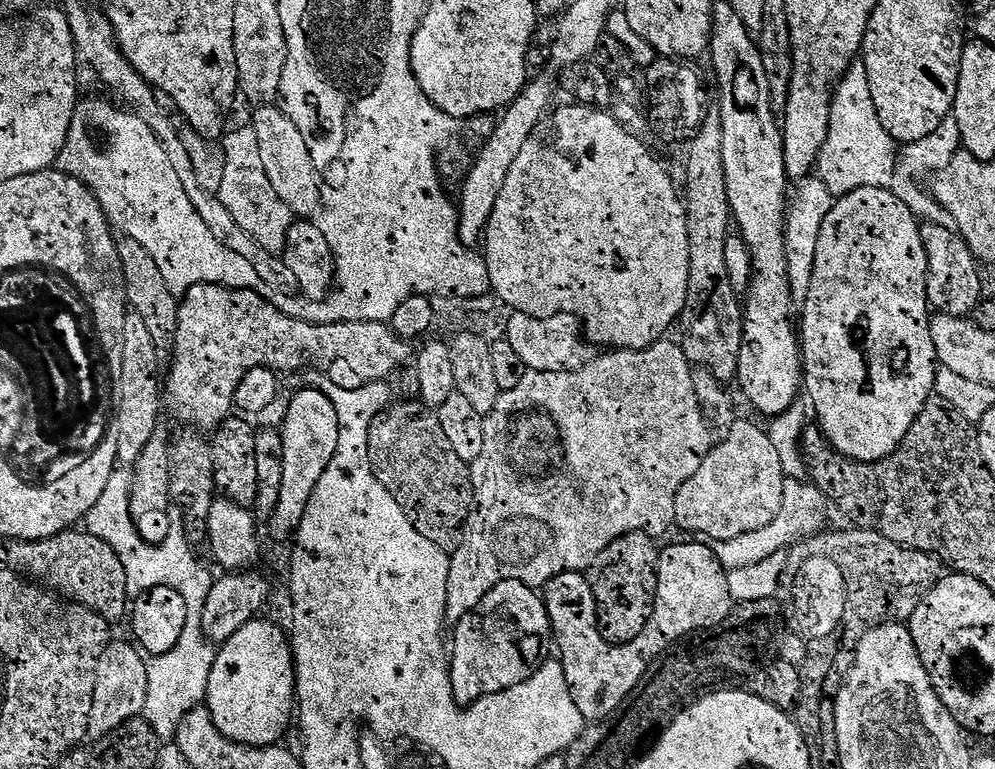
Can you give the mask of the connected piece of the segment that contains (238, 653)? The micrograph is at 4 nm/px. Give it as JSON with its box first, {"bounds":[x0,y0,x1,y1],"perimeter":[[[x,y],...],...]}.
{"bounds":[206,618,298,748],"perimeter":[[[257,618],[242,626],[236,634],[234,634],[228,641],[219,645],[216,653],[216,661],[214,662],[212,673],[210,674],[209,688],[206,699],[206,707],[209,714],[212,715],[214,726],[218,726],[218,730],[226,738],[230,738],[239,744],[246,746],[254,746],[255,748],[270,748],[281,743],[280,740],[288,732],[288,727],[293,727],[294,713],[298,708],[297,701],[297,683],[296,683],[296,658],[289,641],[289,633],[285,631],[279,623],[271,624],[270,621],[264,620],[265,618]]]}

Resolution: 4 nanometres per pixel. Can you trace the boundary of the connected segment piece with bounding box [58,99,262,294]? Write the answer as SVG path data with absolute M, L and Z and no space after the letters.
M81 99L72 115L68 140L60 151L59 167L92 189L109 221L116 226L121 224L126 230L124 232L137 240L152 262L163 268L162 277L167 278L172 292L185 294L199 284L220 284L223 288L246 288L249 292L260 292L262 281L258 272L243 267L240 258L224 250L201 224L201 220L193 215L181 191L178 174L174 166L169 165L165 151L154 138L150 126L146 126L140 116L120 108L115 108L108 100Z

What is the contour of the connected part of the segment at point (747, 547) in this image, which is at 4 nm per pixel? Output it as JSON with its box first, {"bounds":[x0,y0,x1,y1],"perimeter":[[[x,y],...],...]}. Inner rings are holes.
{"bounds":[714,479,825,572],"perimeter":[[[785,479],[784,500],[780,505],[780,515],[777,516],[774,522],[762,526],[762,530],[754,530],[750,534],[742,534],[738,538],[719,541],[715,545],[714,551],[720,560],[721,566],[728,572],[732,572],[740,567],[758,566],[759,563],[779,557],[778,554],[784,547],[787,549],[789,546],[805,539],[804,527],[811,520],[819,518],[820,503],[825,503],[825,500],[825,495],[811,483],[805,482],[803,479]]]}

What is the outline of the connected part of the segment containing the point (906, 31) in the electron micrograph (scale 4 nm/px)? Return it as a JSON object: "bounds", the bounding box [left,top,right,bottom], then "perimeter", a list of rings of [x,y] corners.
{"bounds":[862,19,966,145],"perimeter":[[[868,19],[862,61],[869,74],[870,92],[882,126],[901,145],[922,142],[953,111],[958,90],[960,56],[966,43],[966,28],[956,20]]]}

